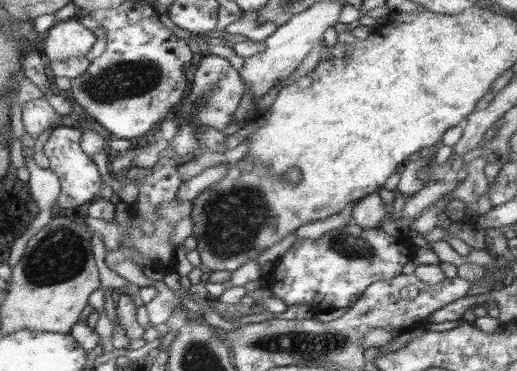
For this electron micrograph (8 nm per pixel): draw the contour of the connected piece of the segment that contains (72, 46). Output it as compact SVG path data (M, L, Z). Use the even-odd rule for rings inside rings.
M76 18L58 21L48 30L44 40L46 57L52 61L85 56L97 40L93 31L88 30Z

